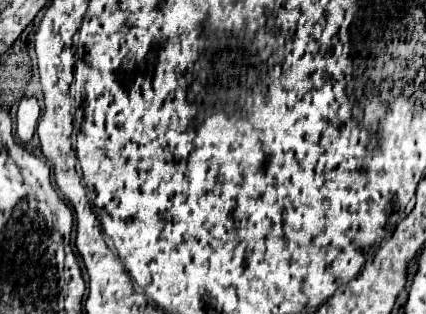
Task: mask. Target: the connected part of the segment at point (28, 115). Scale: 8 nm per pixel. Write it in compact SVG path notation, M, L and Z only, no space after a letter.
M23 98L17 112L17 136L21 142L29 142L35 134L39 120L39 102L37 98Z

